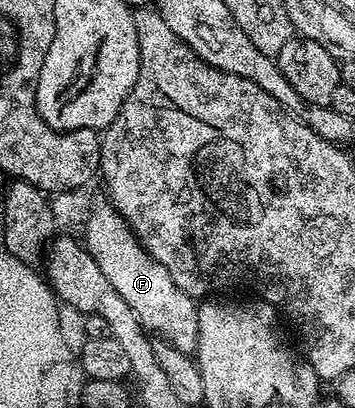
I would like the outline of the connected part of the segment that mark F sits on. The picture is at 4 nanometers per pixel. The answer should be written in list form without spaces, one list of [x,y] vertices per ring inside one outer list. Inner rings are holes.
[[[105,205],[99,210],[98,208],[91,209],[90,217],[86,219],[84,225],[86,249],[95,258],[96,264],[104,272],[105,278],[120,292],[121,299],[132,308],[132,312],[136,314],[146,330],[153,332],[159,339],[170,342],[180,352],[193,355],[198,348],[199,303],[191,295],[185,294],[176,284],[176,280],[172,280],[172,276],[168,276],[166,269],[142,247],[142,243],[134,234],[134,229],[120,217],[113,205]]]

